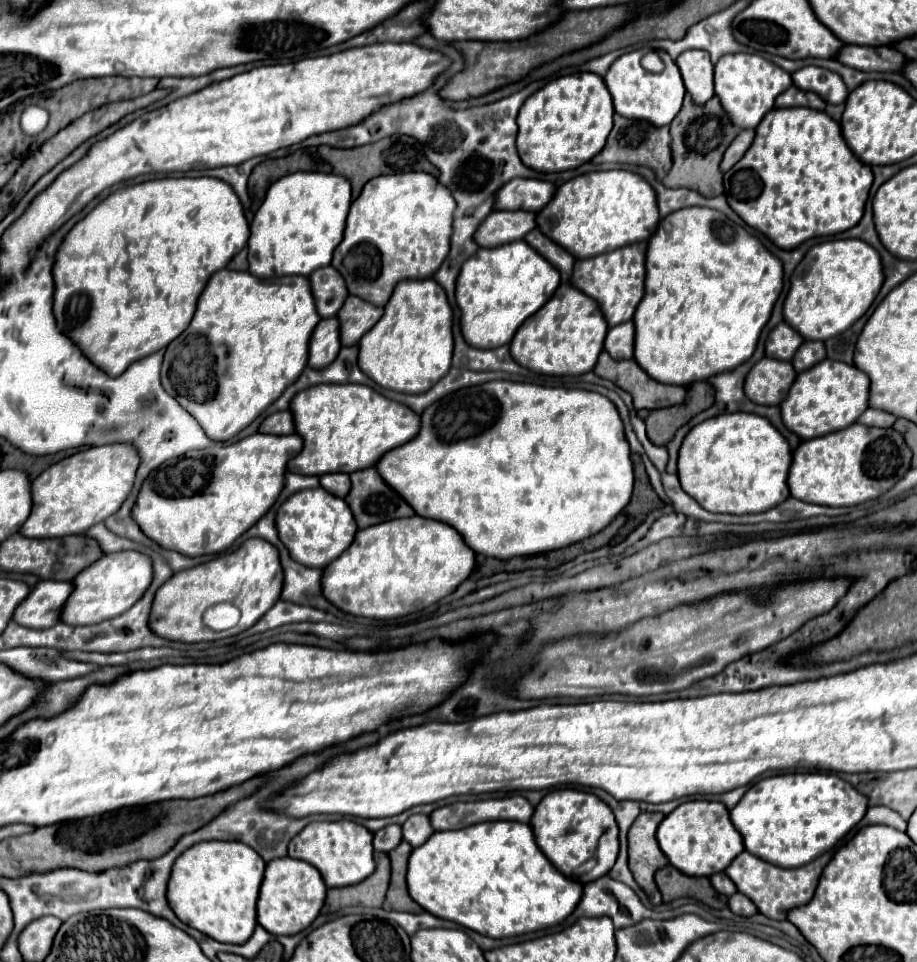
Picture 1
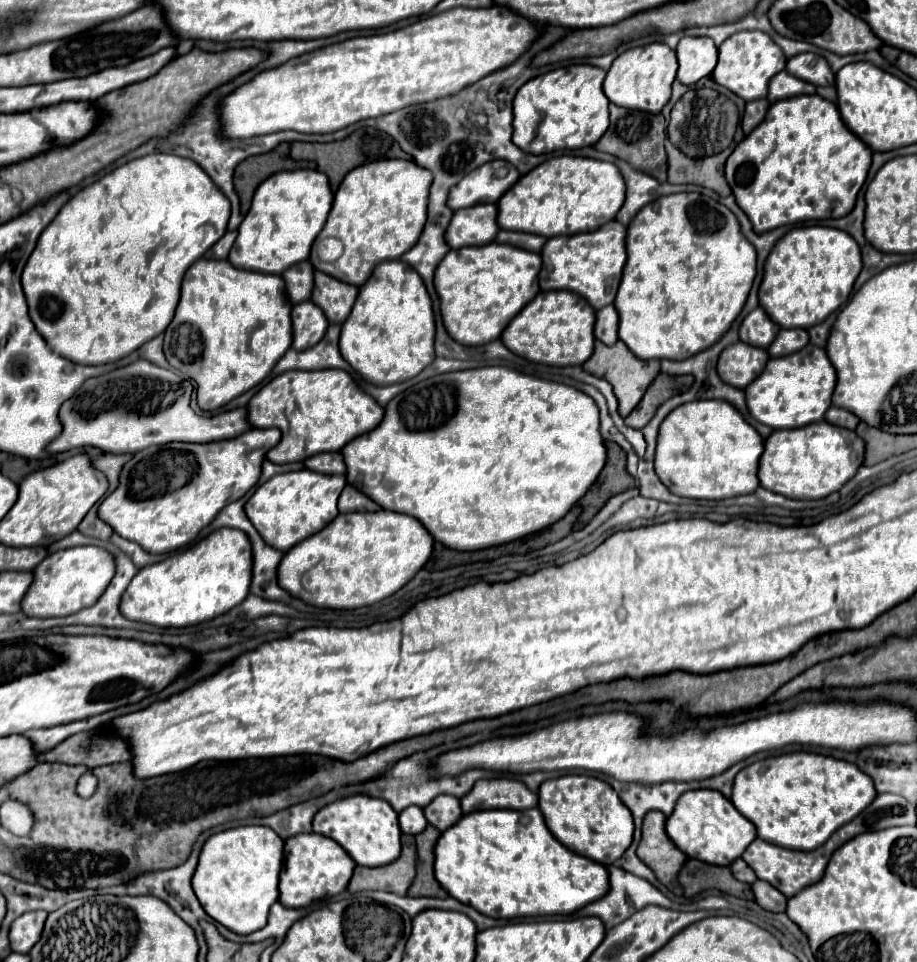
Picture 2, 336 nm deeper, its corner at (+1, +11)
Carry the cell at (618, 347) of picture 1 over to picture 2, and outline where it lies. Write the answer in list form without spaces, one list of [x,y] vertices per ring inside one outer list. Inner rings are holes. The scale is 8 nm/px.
[[[613,306],[601,308],[597,312],[597,322],[595,322],[595,338],[601,340],[603,344],[611,346],[617,342],[617,326],[619,326],[619,314]]]

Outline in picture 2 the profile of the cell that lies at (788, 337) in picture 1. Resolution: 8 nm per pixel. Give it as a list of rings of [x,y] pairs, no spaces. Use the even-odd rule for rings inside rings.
[[[759,306],[755,308],[741,324],[741,342],[757,346],[757,348],[769,348],[779,332],[779,326],[765,314],[765,310]]]

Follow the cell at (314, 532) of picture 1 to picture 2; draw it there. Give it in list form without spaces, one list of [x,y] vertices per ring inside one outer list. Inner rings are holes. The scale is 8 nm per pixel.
[[[311,470],[277,474],[255,490],[245,504],[245,512],[267,544],[287,552],[295,544],[323,530],[339,514],[337,498],[343,490],[343,484],[345,476],[319,476],[319,472]]]

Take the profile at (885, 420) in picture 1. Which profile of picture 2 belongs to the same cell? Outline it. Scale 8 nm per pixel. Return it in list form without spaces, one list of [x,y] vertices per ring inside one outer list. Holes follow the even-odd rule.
[[[831,406],[825,414],[825,420],[835,424],[835,426],[843,426],[843,428],[855,428],[859,424],[859,418],[849,412],[849,410],[843,410],[843,408],[837,408],[837,406]]]

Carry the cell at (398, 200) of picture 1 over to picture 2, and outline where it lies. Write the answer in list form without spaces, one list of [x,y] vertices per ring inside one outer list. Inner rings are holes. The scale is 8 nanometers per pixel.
[[[377,160],[353,168],[335,192],[335,202],[329,212],[327,224],[319,238],[339,238],[345,246],[341,258],[335,262],[323,262],[313,250],[311,262],[337,280],[353,286],[363,286],[373,268],[383,260],[399,260],[409,248],[419,242],[423,224],[427,222],[429,188],[433,184],[431,172],[409,160]]]

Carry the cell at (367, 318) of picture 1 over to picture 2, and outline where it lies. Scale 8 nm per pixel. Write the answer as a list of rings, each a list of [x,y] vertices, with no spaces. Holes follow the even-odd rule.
[[[315,272],[315,288],[311,300],[323,308],[329,324],[343,324],[359,296],[359,288],[343,284],[325,272]]]

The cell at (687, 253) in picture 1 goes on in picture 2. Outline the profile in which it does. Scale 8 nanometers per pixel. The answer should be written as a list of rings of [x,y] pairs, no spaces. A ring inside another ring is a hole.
[[[681,192],[681,194],[661,196],[655,202],[643,206],[639,210],[639,214],[635,216],[635,220],[627,228],[627,264],[625,264],[623,280],[621,280],[617,298],[615,298],[615,308],[617,308],[619,318],[621,318],[621,322],[619,322],[619,338],[641,360],[685,360],[685,358],[691,358],[691,356],[711,348],[713,344],[717,344],[725,336],[725,332],[731,328],[735,318],[741,314],[755,276],[757,276],[757,252],[755,252],[755,246],[743,236],[739,220],[735,218],[735,214],[729,208],[725,208],[717,200],[713,200],[709,196],[703,196],[703,194],[697,194],[697,192]]]

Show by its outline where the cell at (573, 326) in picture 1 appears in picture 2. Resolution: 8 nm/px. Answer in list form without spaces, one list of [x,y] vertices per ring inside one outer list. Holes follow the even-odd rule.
[[[551,290],[539,292],[503,330],[503,344],[517,356],[547,364],[547,366],[575,366],[583,364],[593,352],[595,310],[575,292]]]

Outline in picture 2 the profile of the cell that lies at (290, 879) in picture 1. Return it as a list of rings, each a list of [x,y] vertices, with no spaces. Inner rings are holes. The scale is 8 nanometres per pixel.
[[[299,834],[285,840],[285,866],[279,874],[279,902],[285,908],[305,908],[311,902],[327,900],[347,888],[355,862],[331,838],[321,834]]]

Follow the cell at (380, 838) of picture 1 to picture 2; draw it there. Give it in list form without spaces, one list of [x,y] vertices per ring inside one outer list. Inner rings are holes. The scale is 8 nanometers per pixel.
[[[415,806],[405,808],[399,814],[399,826],[401,826],[401,832],[403,834],[419,834],[419,832],[423,832],[423,828],[427,826],[427,820],[423,816],[423,810],[421,808],[415,808]]]

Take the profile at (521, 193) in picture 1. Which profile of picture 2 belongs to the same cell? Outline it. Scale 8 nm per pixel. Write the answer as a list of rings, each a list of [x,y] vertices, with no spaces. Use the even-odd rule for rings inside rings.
[[[491,160],[475,168],[475,172],[467,174],[459,184],[455,184],[455,188],[451,188],[449,206],[461,210],[475,204],[495,204],[519,178],[519,170],[507,160]]]

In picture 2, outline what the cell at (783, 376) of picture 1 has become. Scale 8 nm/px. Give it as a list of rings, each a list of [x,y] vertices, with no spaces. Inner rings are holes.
[[[737,342],[721,352],[717,372],[723,382],[735,388],[747,388],[763,372],[767,360],[767,350]]]

